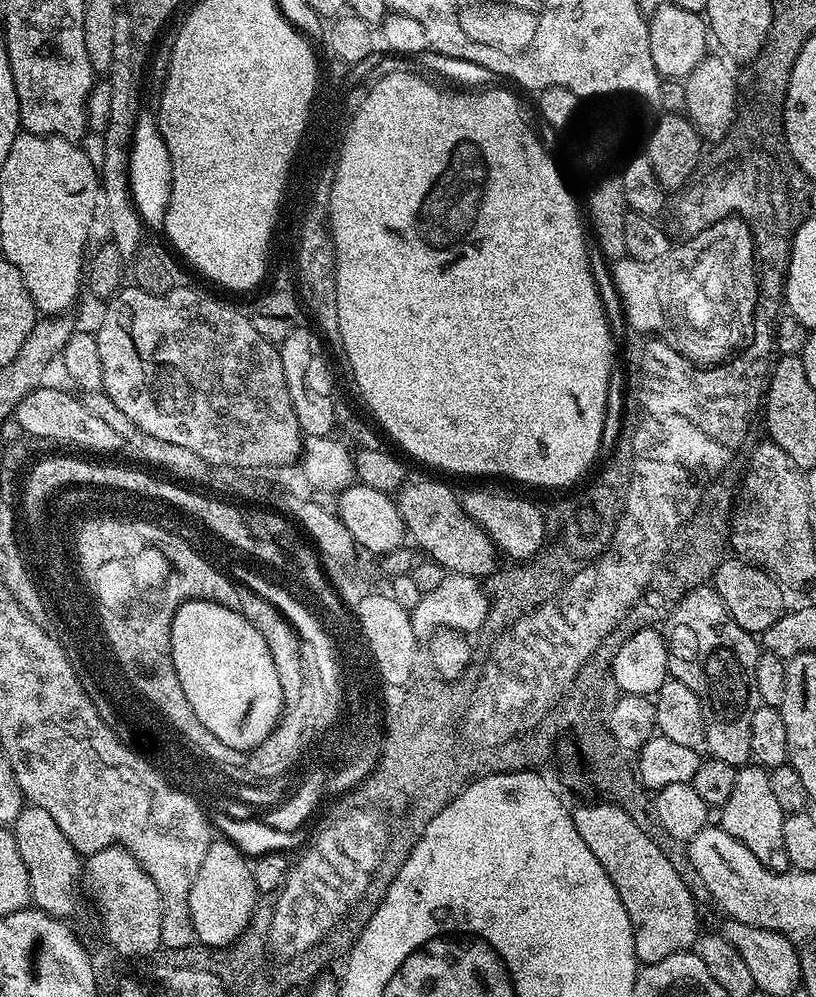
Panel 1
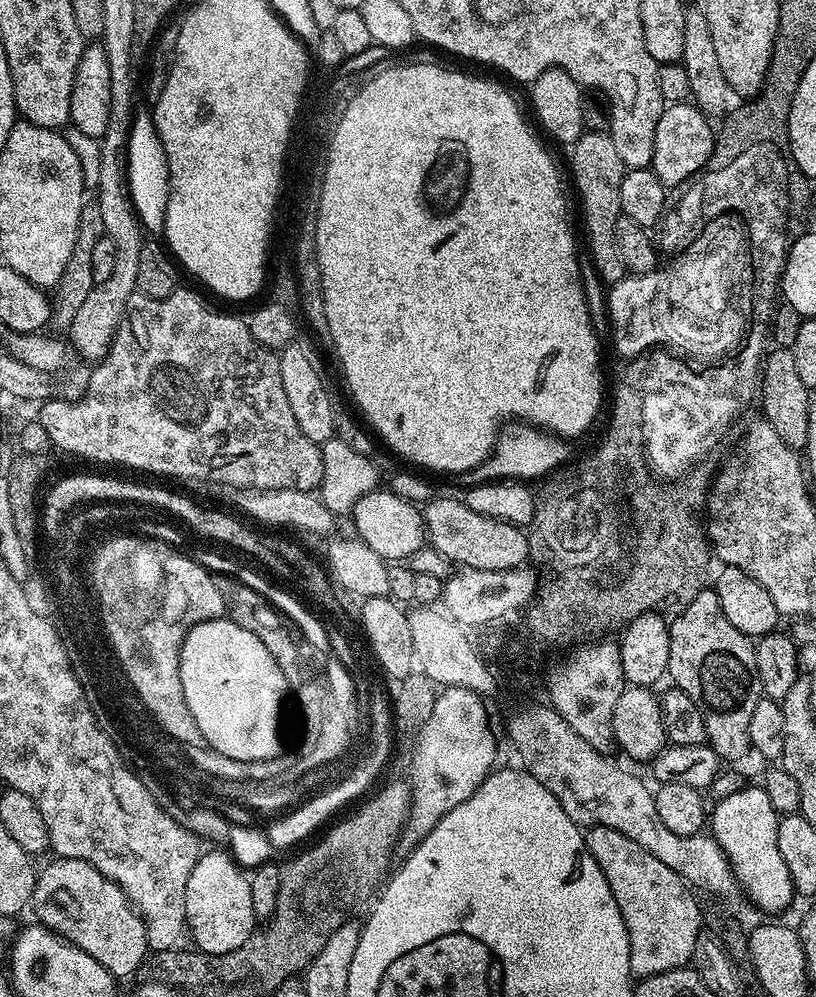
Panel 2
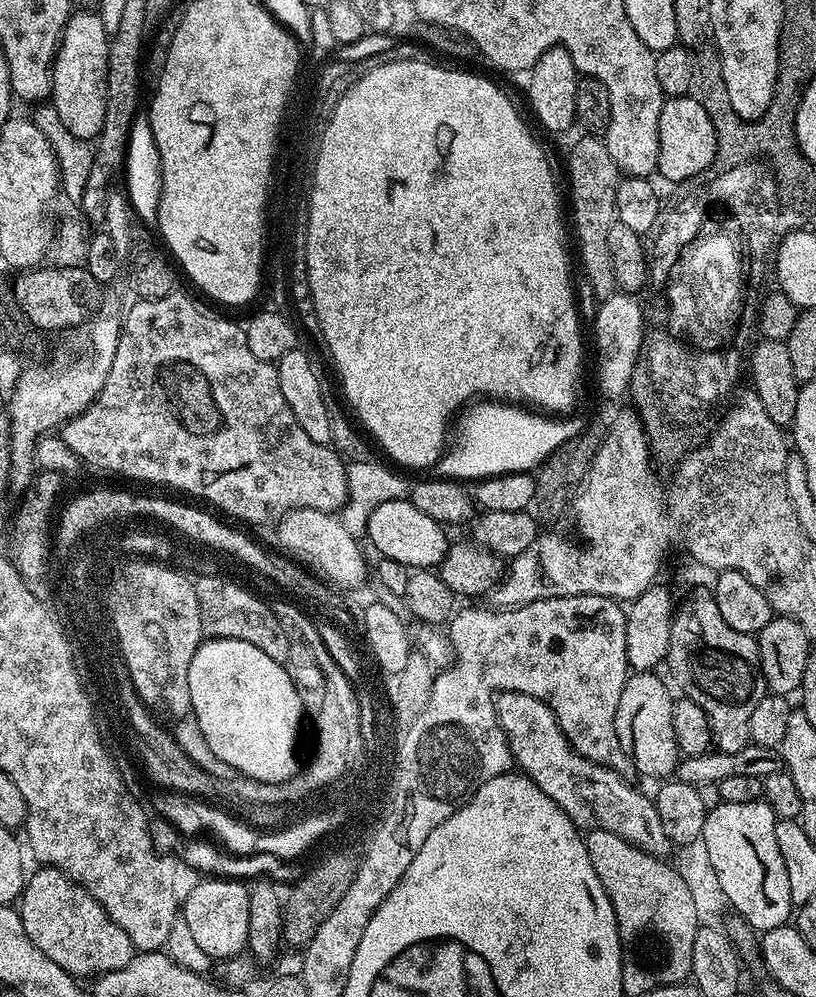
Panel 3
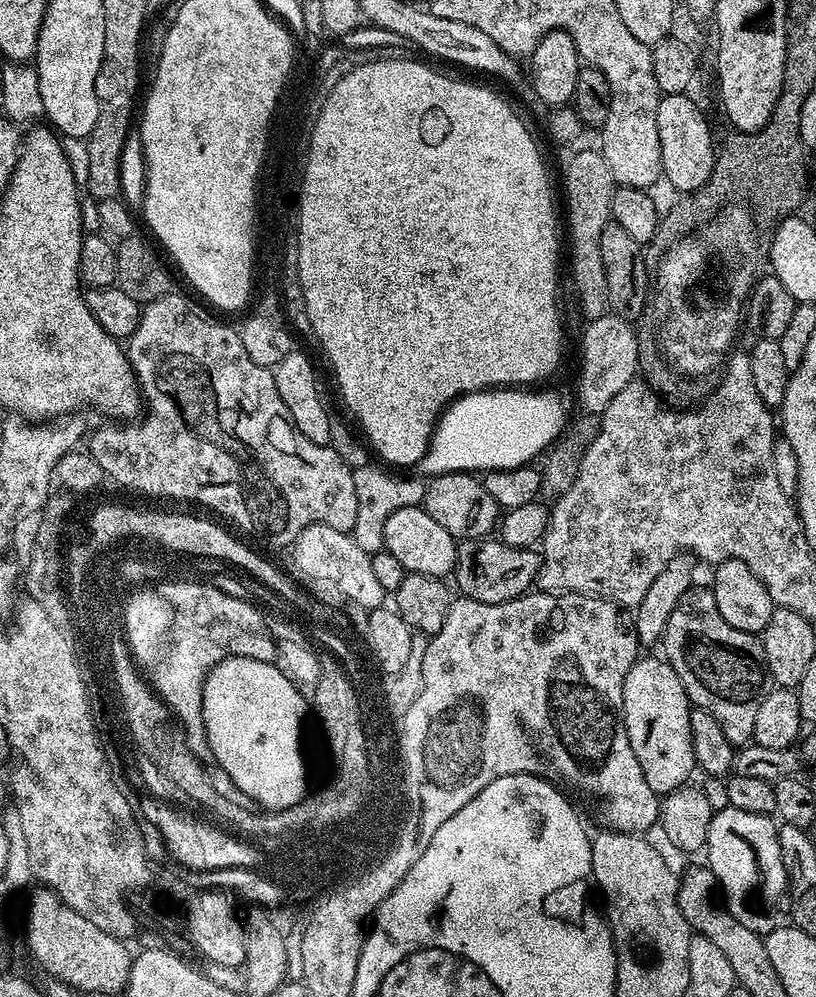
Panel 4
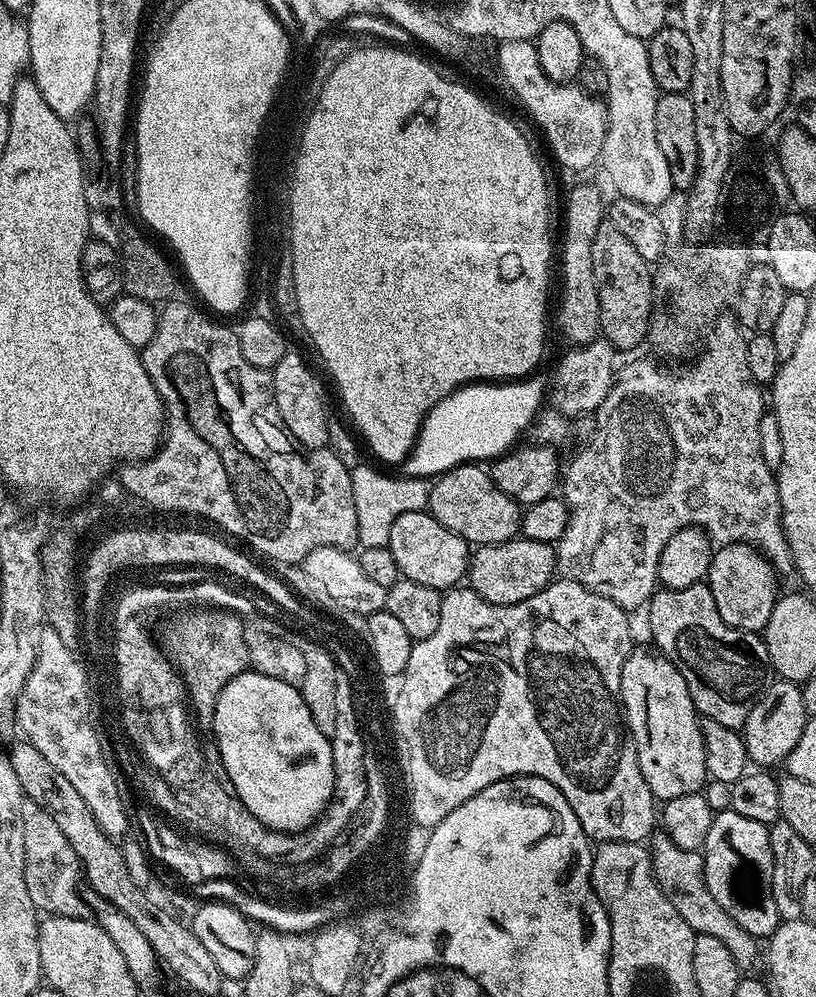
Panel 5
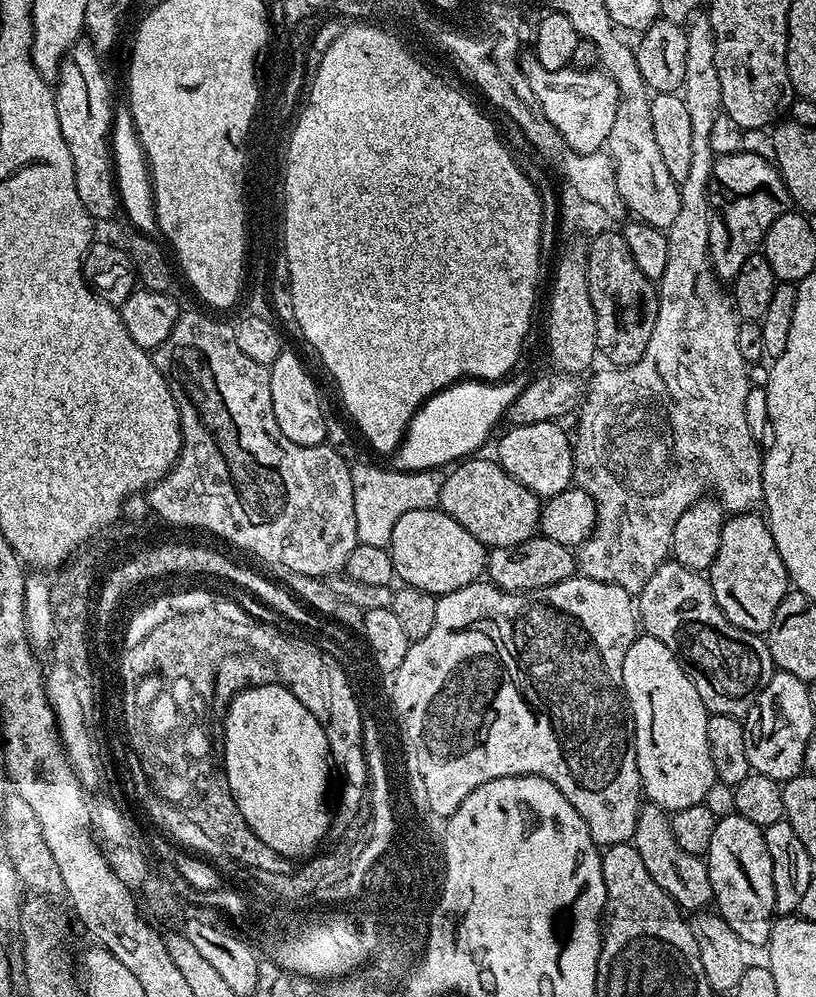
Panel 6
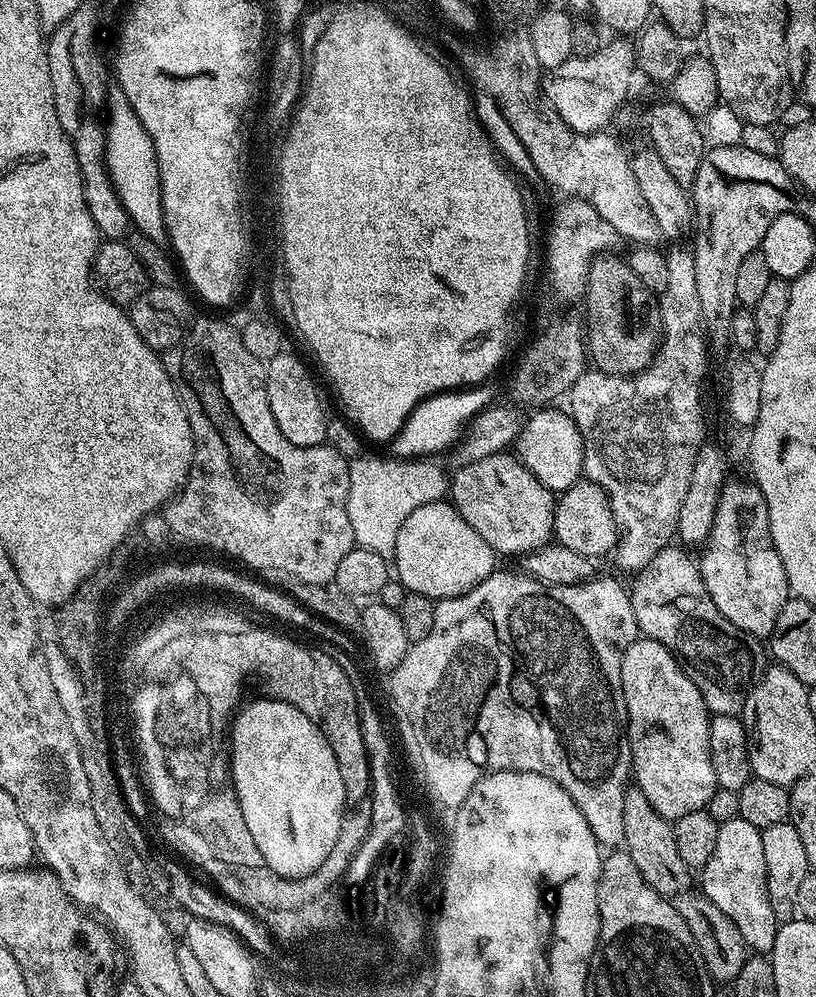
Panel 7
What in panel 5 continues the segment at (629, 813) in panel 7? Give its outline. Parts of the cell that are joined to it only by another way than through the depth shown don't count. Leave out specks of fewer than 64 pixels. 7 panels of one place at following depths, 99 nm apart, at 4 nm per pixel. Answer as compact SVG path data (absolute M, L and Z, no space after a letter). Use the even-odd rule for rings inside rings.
M662 830L652 833L650 851L652 869L658 886L666 894L666 898L670 898L670 906L674 906L678 914L682 914L682 922L686 922L686 926L690 926L697 936L718 938L718 942L722 942L722 946L730 950L734 962L740 969L751 969L748 967L755 962L756 955L759 952L761 955L761 945L759 948L756 945L759 944L757 937L742 930L742 926L738 926L738 922L734 922L734 918L730 918L730 914L726 914L726 910L722 910L722 906L714 902L714 894L710 894L710 886L706 886L703 855L700 852L683 852L676 843L670 842L670 838Z

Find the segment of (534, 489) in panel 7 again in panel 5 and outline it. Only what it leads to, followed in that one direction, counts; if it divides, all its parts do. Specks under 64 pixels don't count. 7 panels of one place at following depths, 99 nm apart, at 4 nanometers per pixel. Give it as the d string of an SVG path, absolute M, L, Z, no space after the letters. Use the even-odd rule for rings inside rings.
M476 462L460 464L436 476L431 485L427 511L442 522L446 530L461 536L468 545L497 544L517 539L521 505L510 494L502 494L502 490L498 490L487 467Z

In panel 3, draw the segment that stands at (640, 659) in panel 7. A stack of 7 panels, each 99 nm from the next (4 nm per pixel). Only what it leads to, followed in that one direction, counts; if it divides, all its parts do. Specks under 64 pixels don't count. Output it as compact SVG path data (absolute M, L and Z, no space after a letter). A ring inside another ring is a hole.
M655 671L629 675L618 698L616 729L618 742L622 742L622 746L632 757L633 769L660 782L675 773L676 765L682 757L674 732L674 696L668 693L667 686L656 675Z

